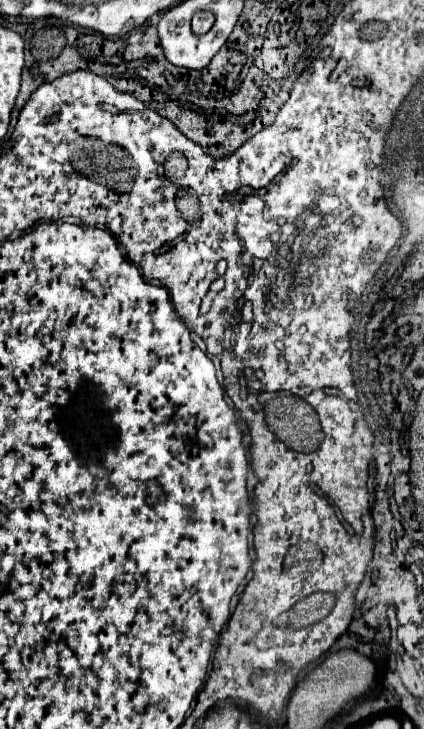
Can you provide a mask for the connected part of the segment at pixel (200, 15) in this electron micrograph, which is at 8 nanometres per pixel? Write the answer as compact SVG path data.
M198 11L194 17L192 17L192 31L196 37L208 33L214 25L214 15L210 11Z

